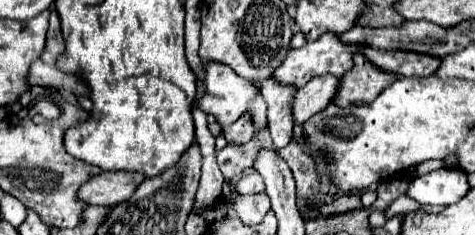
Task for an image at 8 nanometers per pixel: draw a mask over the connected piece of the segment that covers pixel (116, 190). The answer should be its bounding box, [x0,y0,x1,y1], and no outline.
[78,173,142,207]

